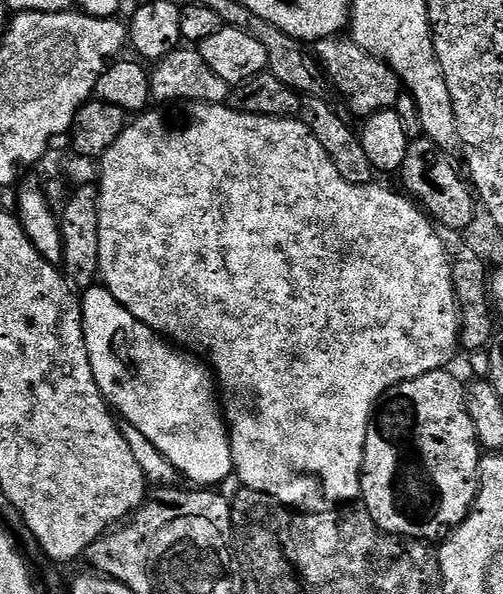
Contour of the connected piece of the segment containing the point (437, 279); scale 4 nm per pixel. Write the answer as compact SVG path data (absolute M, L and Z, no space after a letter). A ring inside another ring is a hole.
M192 103L178 109L183 111L178 111L175 115L161 115L160 112L154 110L150 109L139 114L135 118L138 119L135 123L133 120L125 126L119 139L108 148L100 159L102 183L100 182L98 192L98 204L100 205L100 265L98 266L98 274L101 282L106 290L112 293L112 297L116 297L116 301L120 301L120 305L124 305L128 309L128 313L132 313L132 317L136 317L136 321L148 325L159 335L173 341L179 348L201 357L212 368L217 386L220 388L220 402L230 433L230 448L234 462L233 474L236 479L238 475L243 488L258 491L261 495L265 495L267 500L287 509L297 509L302 513L332 511L343 505L353 504L362 493L362 462L364 461L364 445L366 444L370 416L374 414L382 396L393 389L397 383L415 379L424 373L443 370L447 366L446 362L453 357L454 350L457 352L460 347L458 298L452 285L450 258L446 256L446 250L438 236L438 227L405 194L399 193L397 195L396 192L389 191L386 187L378 187L379 185L361 187L344 181L344 177L340 177L340 169L336 169L336 165L332 165L332 157L328 157L328 153L324 153L324 145L320 145L320 141L316 141L316 137L306 128L306 124L298 119L273 119L272 117L249 115L220 103Z

